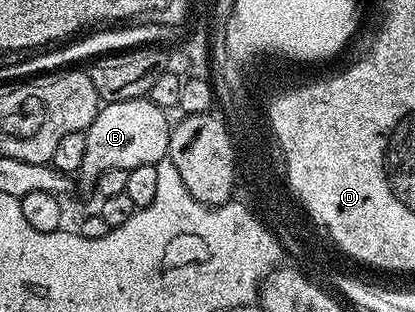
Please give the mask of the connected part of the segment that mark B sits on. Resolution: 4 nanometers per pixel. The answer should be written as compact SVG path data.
M148 96L102 104L85 133L87 152L83 155L80 180L93 183L103 171L131 170L166 160L171 132L169 117L170 114L150 101Z

